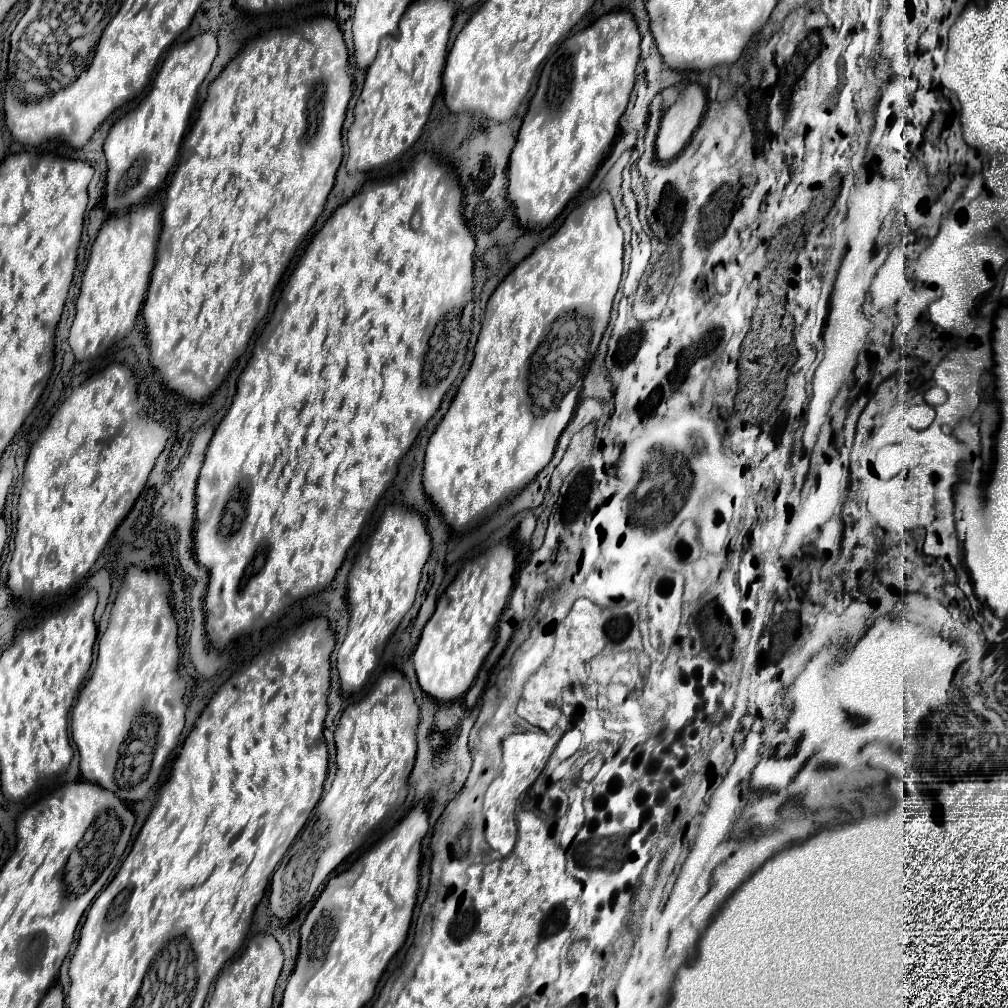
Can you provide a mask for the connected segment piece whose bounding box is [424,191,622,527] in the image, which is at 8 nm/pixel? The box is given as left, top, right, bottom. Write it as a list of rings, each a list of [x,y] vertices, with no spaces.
[[[602,191],[600,195],[596,195],[594,199],[588,199],[586,203],[580,205],[580,211],[574,209],[566,221],[562,223],[562,227],[542,245],[538,245],[538,249],[534,249],[520,265],[516,265],[516,269],[506,275],[506,279],[496,287],[496,291],[492,293],[488,305],[486,305],[486,319],[482,321],[482,331],[478,337],[478,343],[474,347],[474,361],[470,365],[468,375],[464,377],[464,381],[458,387],[458,393],[450,405],[450,409],[446,411],[444,419],[440,421],[440,425],[436,427],[434,435],[428,441],[426,447],[426,461],[424,461],[424,489],[426,493],[434,499],[434,503],[438,505],[438,509],[444,513],[444,521],[454,527],[454,525],[466,525],[470,519],[482,515],[484,511],[492,511],[494,507],[498,507],[502,501],[506,501],[508,497],[520,493],[542,469],[544,465],[550,463],[556,441],[560,437],[560,433],[564,431],[564,427],[568,425],[568,421],[572,419],[574,407],[578,403],[580,391],[582,391],[582,379],[588,371],[588,365],[594,357],[594,349],[610,321],[610,309],[612,309],[612,299],[616,295],[618,283],[620,283],[620,275],[622,275],[622,229],[618,227],[616,221],[616,211],[612,205],[612,199],[606,191]]]

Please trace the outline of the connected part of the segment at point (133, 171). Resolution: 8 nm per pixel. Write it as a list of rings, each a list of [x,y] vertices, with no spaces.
[[[212,33],[196,35],[194,39],[170,49],[146,99],[110,127],[104,143],[104,155],[108,161],[104,205],[110,213],[128,211],[132,205],[142,203],[150,191],[166,179],[188,127],[196,91],[208,75],[216,51],[216,37]]]

